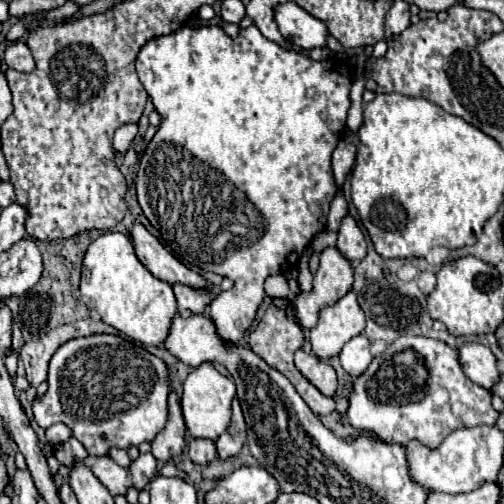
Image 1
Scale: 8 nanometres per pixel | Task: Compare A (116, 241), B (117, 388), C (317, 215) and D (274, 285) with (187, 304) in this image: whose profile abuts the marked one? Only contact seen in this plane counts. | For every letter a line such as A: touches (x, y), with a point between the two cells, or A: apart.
A: touches (175, 299)
B: apart
C: touches (209, 304)
D: apart

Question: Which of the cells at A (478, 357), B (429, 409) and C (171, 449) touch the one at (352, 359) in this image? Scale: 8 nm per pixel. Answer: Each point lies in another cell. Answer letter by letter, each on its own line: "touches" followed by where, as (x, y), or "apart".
A: apart
B: touches (365, 369)
C: apart

